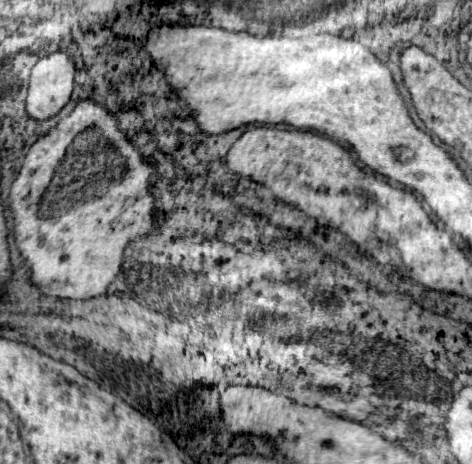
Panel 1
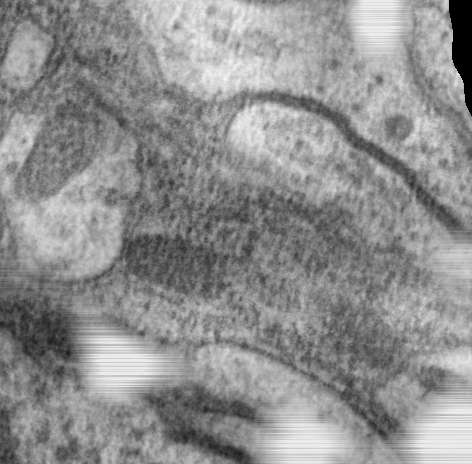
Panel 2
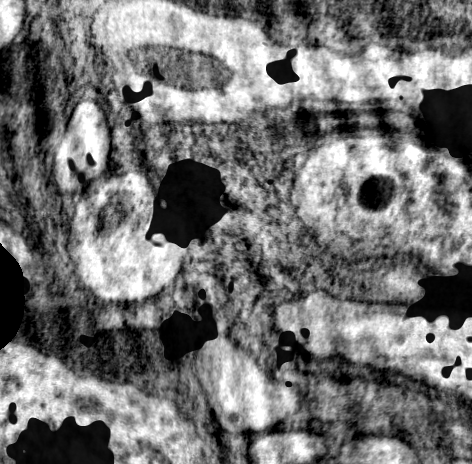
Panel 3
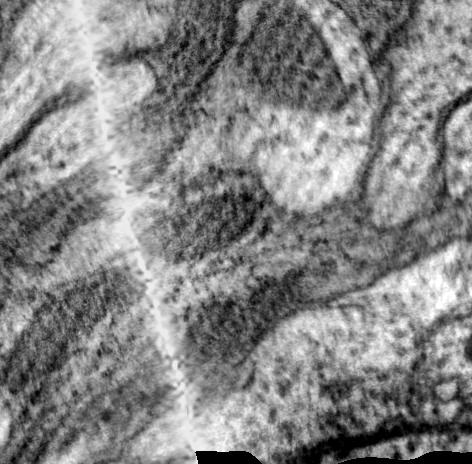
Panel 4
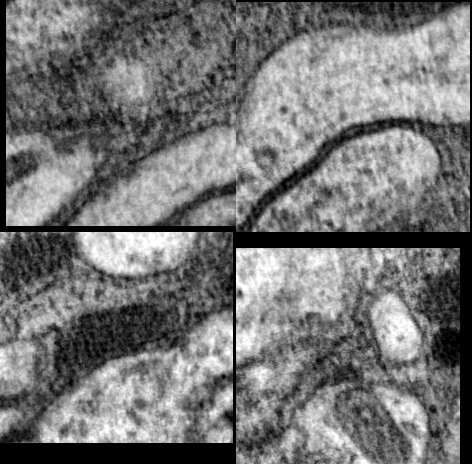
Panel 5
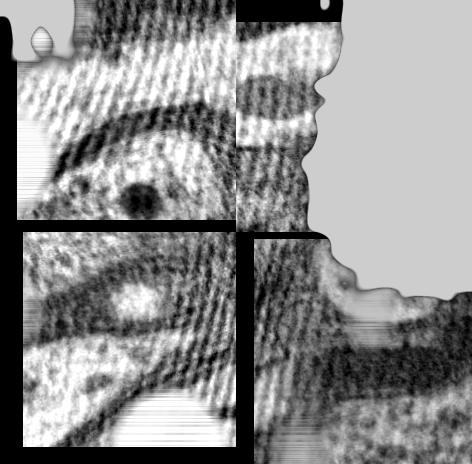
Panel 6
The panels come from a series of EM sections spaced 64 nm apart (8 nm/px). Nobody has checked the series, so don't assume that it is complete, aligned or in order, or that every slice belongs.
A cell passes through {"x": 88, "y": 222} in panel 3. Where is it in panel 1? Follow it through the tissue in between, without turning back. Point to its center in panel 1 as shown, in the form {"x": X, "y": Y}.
{"x": 74, "y": 254}

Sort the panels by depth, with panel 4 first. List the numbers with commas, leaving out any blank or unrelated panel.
4, 1, 2, 5, 6, 3

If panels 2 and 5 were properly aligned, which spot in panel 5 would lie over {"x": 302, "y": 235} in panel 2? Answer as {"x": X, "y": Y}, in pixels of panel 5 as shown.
{"x": 138, "y": 20}

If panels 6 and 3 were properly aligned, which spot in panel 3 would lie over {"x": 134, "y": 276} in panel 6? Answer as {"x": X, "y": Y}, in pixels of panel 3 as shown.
{"x": 401, "y": 260}

